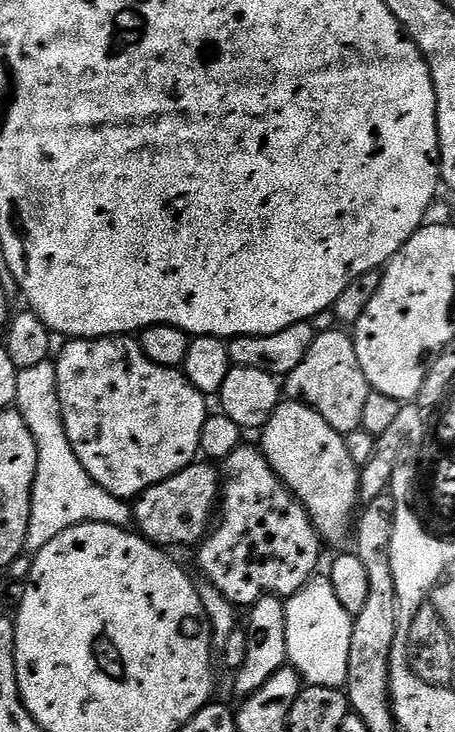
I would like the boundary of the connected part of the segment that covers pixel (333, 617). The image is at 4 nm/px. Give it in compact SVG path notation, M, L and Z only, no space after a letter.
M317 574L298 594L284 600L286 610L286 650L288 664L296 669L301 681L314 688L343 689L348 683L350 638L354 634L353 617L338 602L327 575Z

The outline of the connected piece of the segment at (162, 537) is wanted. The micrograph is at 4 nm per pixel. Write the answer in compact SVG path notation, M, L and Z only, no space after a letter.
M193 462L178 474L166 478L137 496L134 501L134 524L139 535L157 546L168 544L199 545L208 535L218 501L222 495L222 476L211 463Z

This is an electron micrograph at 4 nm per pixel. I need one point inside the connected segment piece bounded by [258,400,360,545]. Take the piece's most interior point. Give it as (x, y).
(310, 458)

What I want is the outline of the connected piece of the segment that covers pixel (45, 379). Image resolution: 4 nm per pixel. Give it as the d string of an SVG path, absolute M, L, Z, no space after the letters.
M47 360L37 366L21 369L18 373L16 410L23 414L23 420L34 438L38 450L38 466L32 487L31 516L27 526L25 549L32 554L40 552L42 546L58 534L78 524L114 525L129 527L132 510L127 501L107 494L98 486L74 454L65 426L61 420L61 402L57 394L57 370L53 361Z

